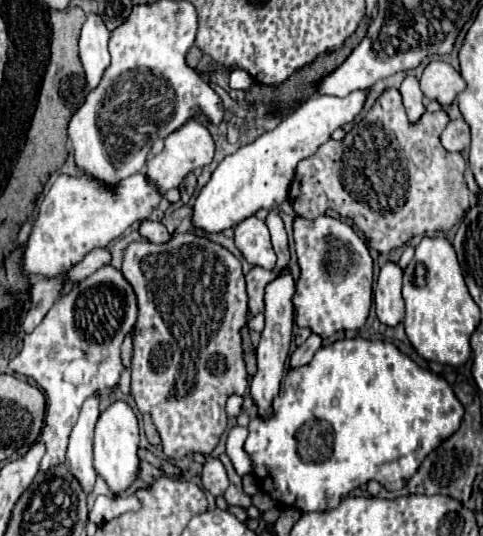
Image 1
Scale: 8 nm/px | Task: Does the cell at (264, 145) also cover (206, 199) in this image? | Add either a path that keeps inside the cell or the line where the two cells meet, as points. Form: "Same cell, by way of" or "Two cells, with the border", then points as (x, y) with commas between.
Same cell, by way of (206, 198)

